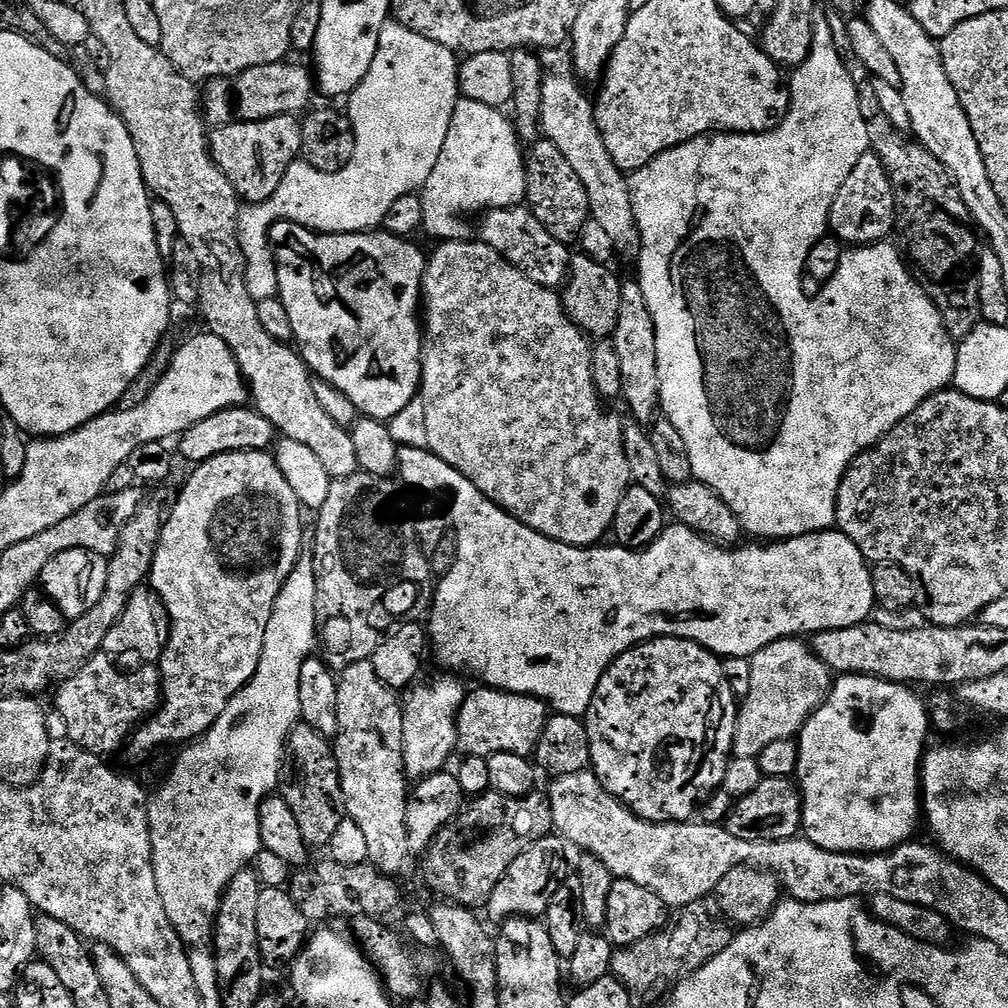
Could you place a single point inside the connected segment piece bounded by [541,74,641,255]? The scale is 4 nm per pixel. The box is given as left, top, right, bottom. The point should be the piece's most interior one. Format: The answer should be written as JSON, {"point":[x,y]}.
{"point":[568,119]}

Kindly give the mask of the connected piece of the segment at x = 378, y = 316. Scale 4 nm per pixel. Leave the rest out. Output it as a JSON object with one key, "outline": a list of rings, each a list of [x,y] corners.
{"outline":[[[281,222],[275,224],[270,233],[270,247],[276,262],[276,277],[278,278],[278,293],[280,301],[286,306],[290,314],[290,326],[294,326],[295,343],[304,358],[305,364],[319,379],[330,382],[369,420],[383,420],[389,422],[412,400],[417,399],[422,388],[422,361],[424,358],[424,337],[422,335],[422,293],[424,291],[425,253],[420,253],[416,244],[403,236],[395,236],[385,230],[369,230],[366,232],[334,232],[325,234],[313,232],[311,228],[304,228],[301,224]]]}

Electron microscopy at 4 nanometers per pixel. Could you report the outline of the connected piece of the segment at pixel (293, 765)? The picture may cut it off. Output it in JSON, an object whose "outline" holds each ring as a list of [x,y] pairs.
{"outline":[[[297,723],[288,736],[288,743],[284,745],[284,766],[280,769],[278,792],[284,797],[290,810],[294,810],[304,840],[310,846],[331,845],[334,830],[338,830],[338,826],[342,826],[346,819],[342,782],[329,737],[323,736],[310,724]]]}

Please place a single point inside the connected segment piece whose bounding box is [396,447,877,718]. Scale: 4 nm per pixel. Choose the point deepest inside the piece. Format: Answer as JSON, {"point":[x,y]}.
{"point":[531,615]}

